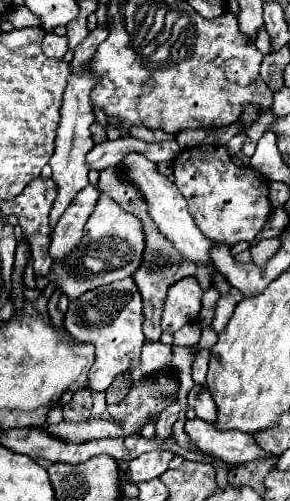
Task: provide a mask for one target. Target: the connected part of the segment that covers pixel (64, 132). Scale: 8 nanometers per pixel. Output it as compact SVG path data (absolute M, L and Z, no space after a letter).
M85 67L85 73L69 75L67 87L65 87L65 95L63 95L63 107L61 107L61 123L57 129L57 139L55 139L55 151L51 155L51 169L53 169L53 181L57 183L57 199L53 203L51 209L51 227L59 221L59 217L63 215L63 211L69 207L69 203L73 201L73 197L85 189L89 185L87 181L87 173L91 167L87 167L85 155L87 151L91 151L91 147L95 145L91 139L91 123L95 121L93 115L93 103L91 103L91 91L95 87L95 75L91 75L91 67Z

